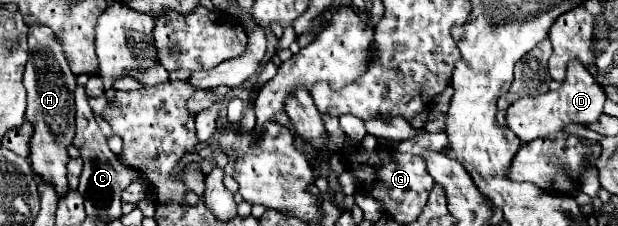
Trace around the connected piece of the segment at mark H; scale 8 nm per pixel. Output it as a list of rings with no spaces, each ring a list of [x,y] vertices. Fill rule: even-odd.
[[[44,25],[30,27],[28,35],[30,57],[24,71],[24,87],[26,87],[26,121],[34,125],[34,137],[30,141],[30,163],[34,171],[48,183],[56,187],[56,193],[62,197],[68,191],[66,179],[66,163],[68,153],[66,147],[74,137],[74,89],[76,77],[72,75],[62,45],[54,39],[52,29]]]

